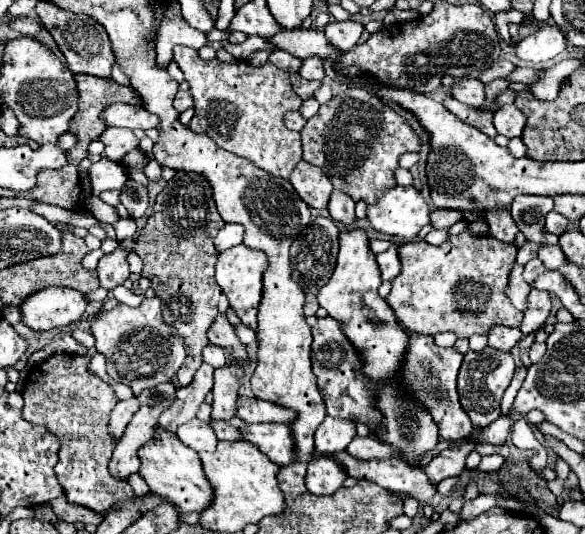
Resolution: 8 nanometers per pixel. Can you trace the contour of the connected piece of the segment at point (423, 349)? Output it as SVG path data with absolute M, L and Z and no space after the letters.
M411 335L411 347L403 365L403 381L409 393L415 395L415 399L427 407L439 425L443 439L471 439L475 433L473 423L469 421L467 413L463 411L457 395L457 373L461 367L463 355L457 353L453 347L441 349L433 343L433 337L427 335Z

